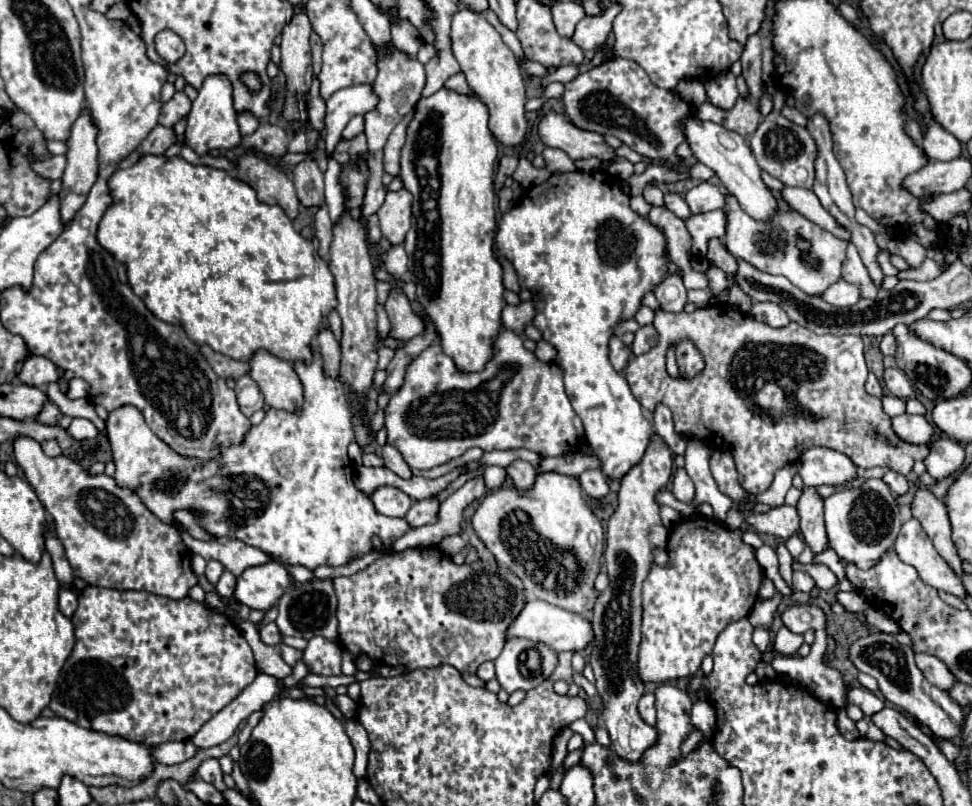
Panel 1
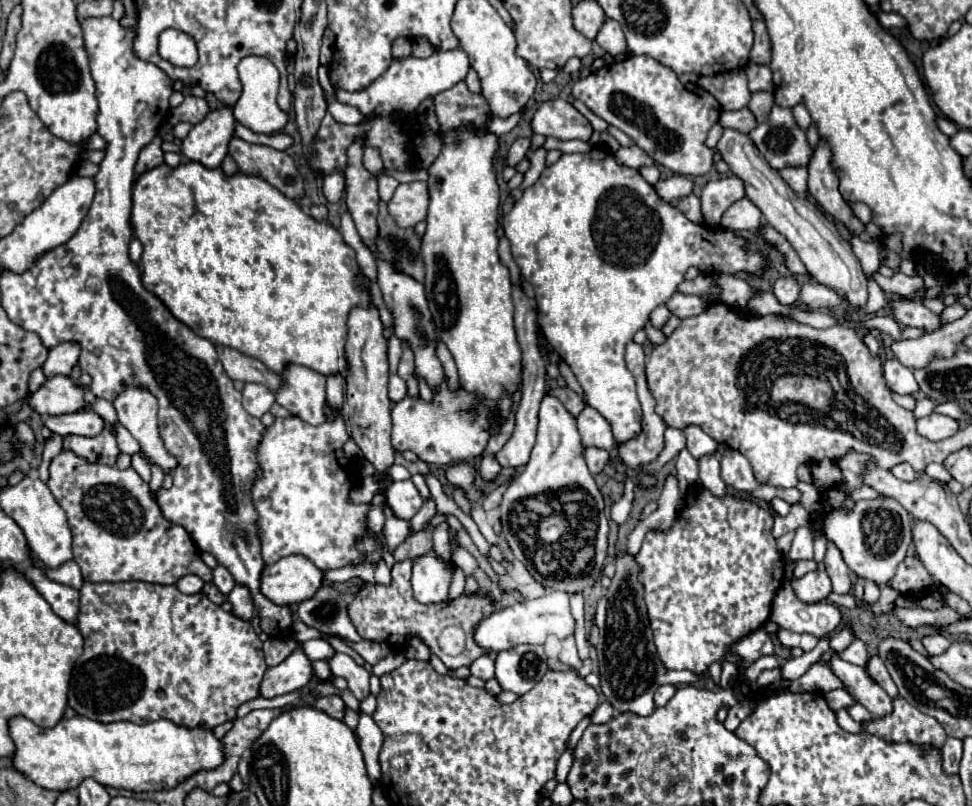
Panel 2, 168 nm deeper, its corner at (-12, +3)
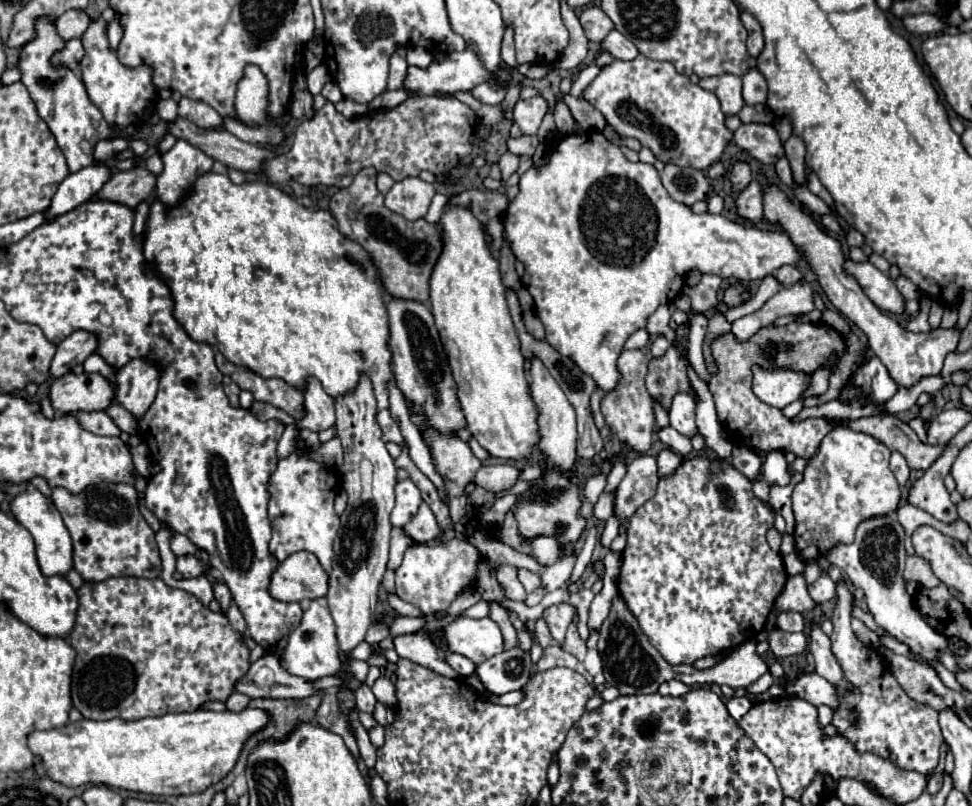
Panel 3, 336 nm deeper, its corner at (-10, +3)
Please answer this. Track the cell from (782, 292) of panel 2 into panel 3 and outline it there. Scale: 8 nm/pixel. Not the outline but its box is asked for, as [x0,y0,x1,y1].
[774,265,802,287]

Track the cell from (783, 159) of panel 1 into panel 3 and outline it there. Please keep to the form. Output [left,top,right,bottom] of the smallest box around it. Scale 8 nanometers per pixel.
[734,123,786,165]

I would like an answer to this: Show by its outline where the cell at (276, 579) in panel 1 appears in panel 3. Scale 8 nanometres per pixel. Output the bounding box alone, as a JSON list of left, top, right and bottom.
[270,551,328,601]

